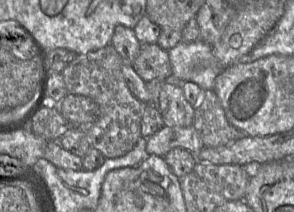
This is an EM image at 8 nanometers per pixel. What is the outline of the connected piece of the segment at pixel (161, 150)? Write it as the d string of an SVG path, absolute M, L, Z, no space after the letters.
M165 125L146 139L146 152L149 155L164 157L170 150L177 147L184 148L193 155L197 155L204 148L193 125L189 127Z

